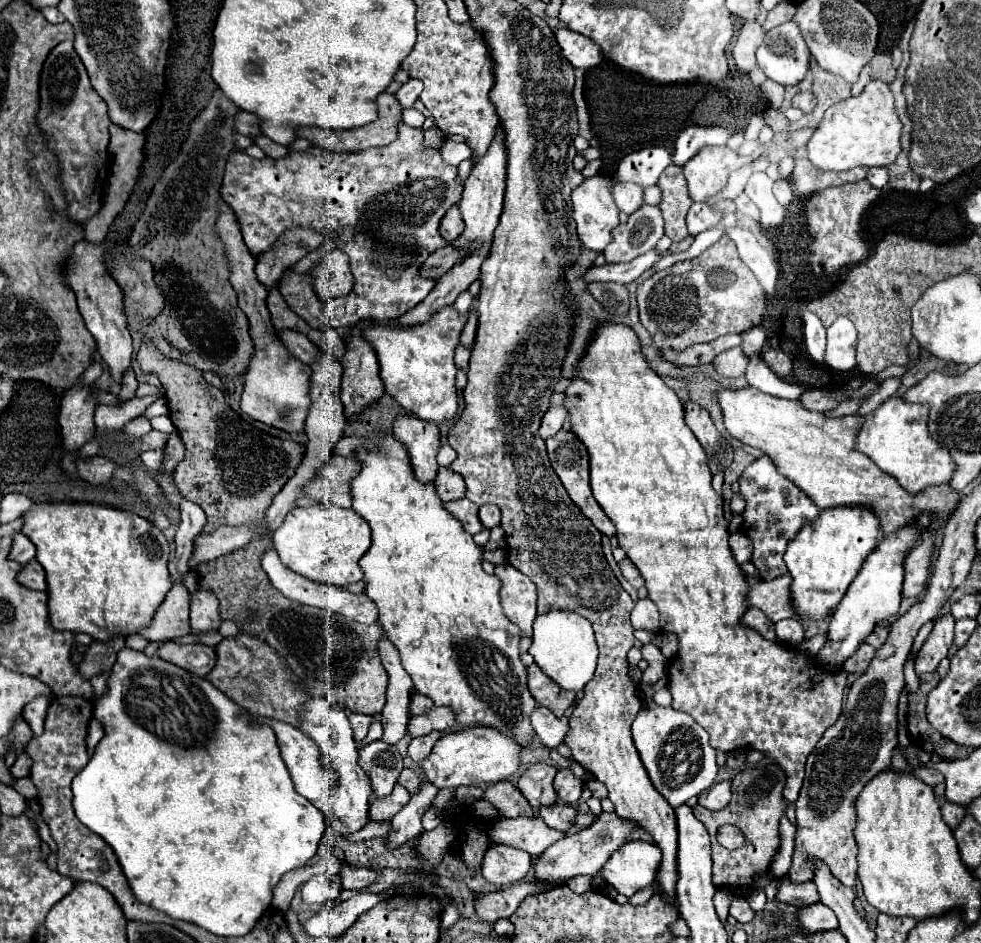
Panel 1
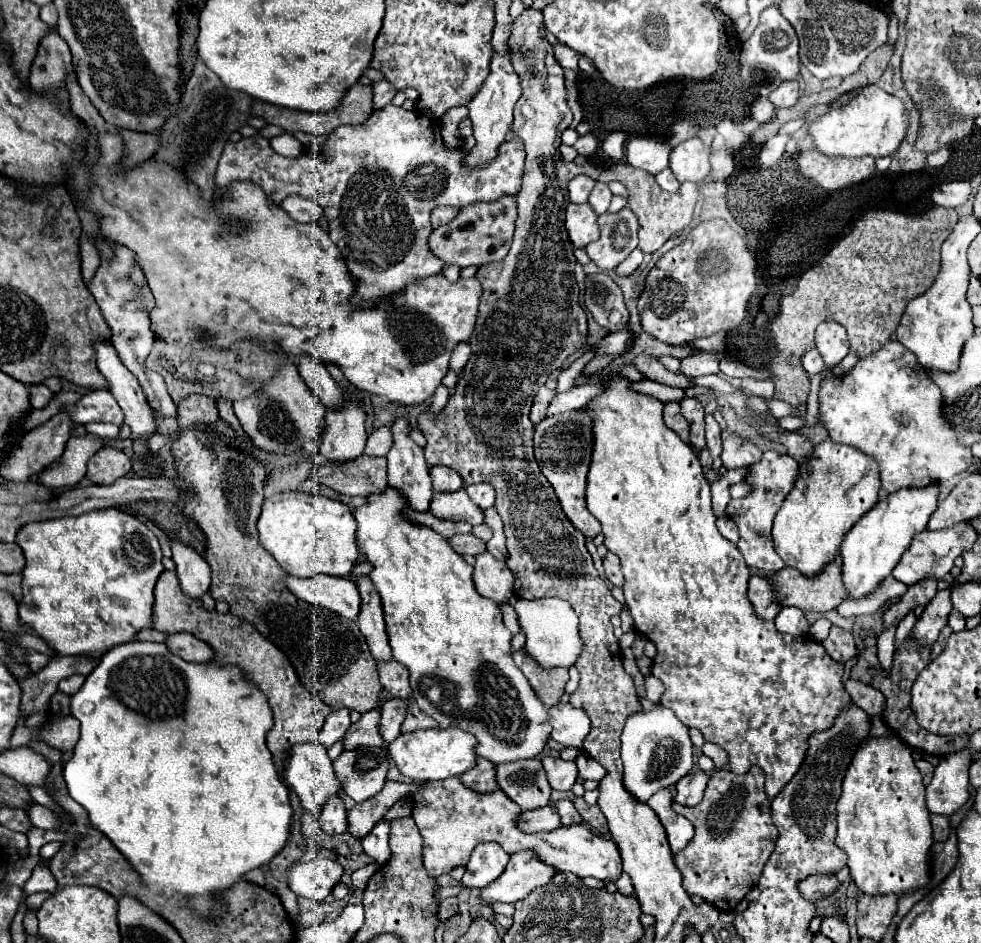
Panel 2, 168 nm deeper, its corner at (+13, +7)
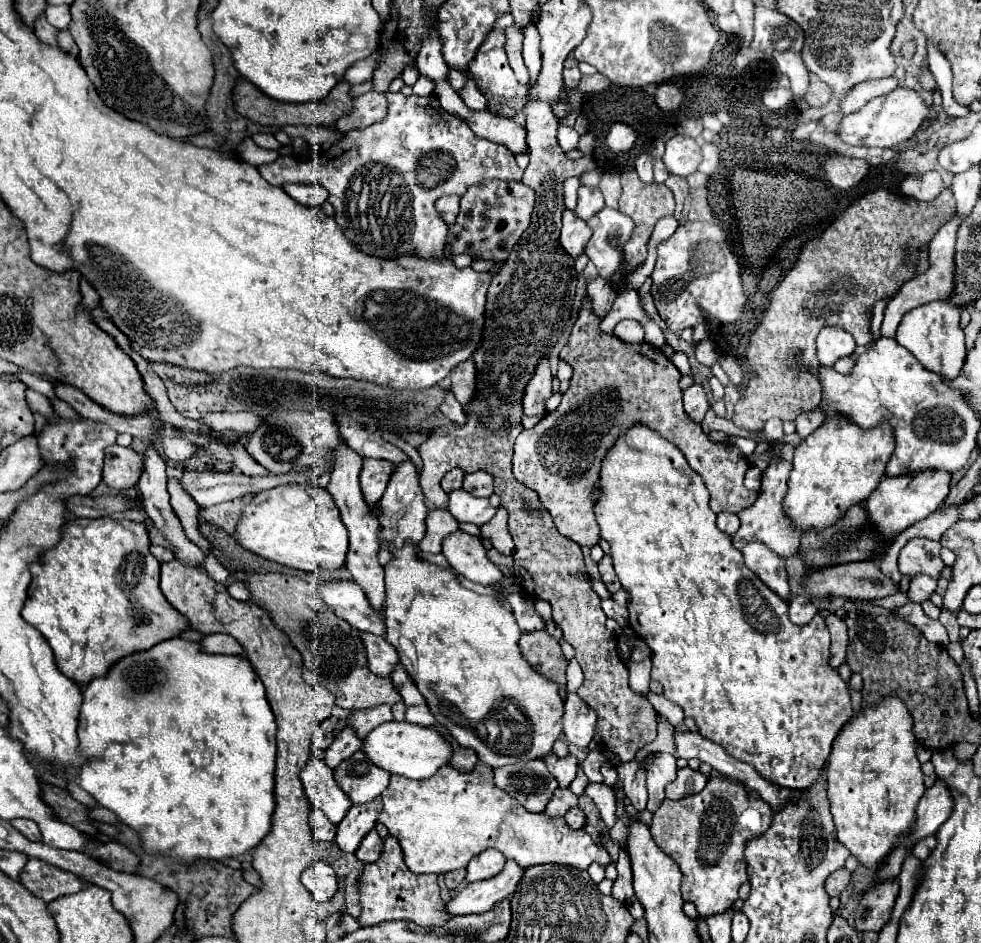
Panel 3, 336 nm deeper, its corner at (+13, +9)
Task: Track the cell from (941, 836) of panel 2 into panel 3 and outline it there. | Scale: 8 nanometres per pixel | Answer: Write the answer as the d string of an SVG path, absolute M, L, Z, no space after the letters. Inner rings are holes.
M928 835L928 837L924 837L924 839L920 839L916 845L914 845L914 849L912 849L912 853L918 857L918 859L928 859L930 857L930 853L932 853L932 849L936 847L936 835Z

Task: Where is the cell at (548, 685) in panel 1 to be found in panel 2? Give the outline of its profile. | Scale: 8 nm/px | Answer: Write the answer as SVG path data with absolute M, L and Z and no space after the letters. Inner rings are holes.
M514 653L514 661L520 667L520 671L528 677L530 685L536 689L544 705L554 707L564 695L564 687L568 683L568 671L566 669L544 669L542 665L536 665L532 657L522 655L522 653Z

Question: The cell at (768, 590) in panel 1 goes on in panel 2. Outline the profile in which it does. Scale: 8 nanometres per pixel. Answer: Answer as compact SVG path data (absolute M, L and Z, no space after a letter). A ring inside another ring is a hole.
M830 561L828 569L820 577L804 577L792 567L784 567L776 577L772 577L776 589L776 599L788 607L798 607L802 611L832 611L844 601L842 569L838 561Z

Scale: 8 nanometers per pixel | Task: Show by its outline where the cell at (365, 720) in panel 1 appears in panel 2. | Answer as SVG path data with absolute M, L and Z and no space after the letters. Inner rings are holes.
M348 709L332 711L326 717L326 723L322 725L322 729L318 733L318 743L324 745L326 749L332 747L336 741L340 741L344 737L348 727L350 727L350 711Z

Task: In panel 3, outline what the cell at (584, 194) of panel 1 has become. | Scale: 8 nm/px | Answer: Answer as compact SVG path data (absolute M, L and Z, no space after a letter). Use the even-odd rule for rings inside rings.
M572 209L564 211L564 221L562 223L564 225L562 225L562 231L560 231L560 245L572 257L578 257L584 251L588 239L592 237L592 229Z

